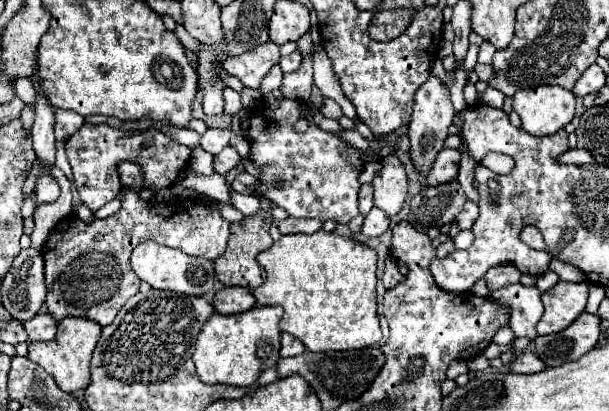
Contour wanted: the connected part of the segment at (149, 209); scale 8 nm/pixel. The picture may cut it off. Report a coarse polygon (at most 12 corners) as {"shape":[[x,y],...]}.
{"shape":[[141,169],[115,215],[61,219],[43,247],[45,305],[109,325],[141,280],[145,239],[211,261],[229,221],[193,201],[147,205]]}

